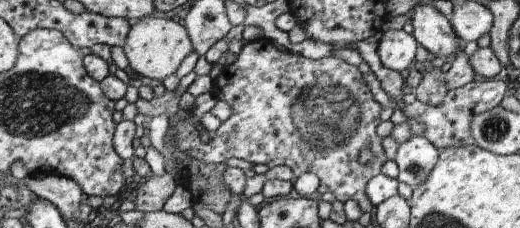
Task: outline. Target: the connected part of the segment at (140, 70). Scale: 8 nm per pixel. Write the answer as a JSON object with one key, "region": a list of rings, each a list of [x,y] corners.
{"region":[[[164,17],[140,18],[130,26],[128,37],[123,48],[129,61],[129,66],[142,77],[167,79],[170,74],[176,73],[178,66],[193,50],[192,41],[188,38],[188,29],[184,29],[180,22]]]}

